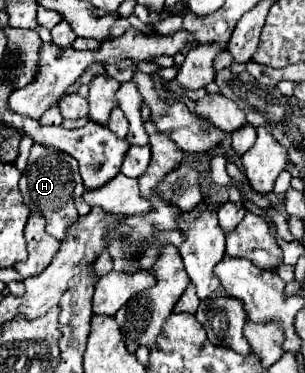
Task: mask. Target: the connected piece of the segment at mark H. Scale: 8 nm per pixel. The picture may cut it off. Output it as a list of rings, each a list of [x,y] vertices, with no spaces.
[[[34,144],[28,166],[20,178],[20,192],[30,212],[38,212],[46,218],[46,232],[52,234],[58,242],[64,242],[64,238],[68,238],[68,228],[78,218],[74,198],[84,194],[84,184],[78,174],[78,162],[60,150]]]

